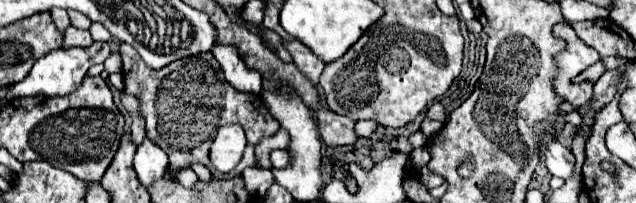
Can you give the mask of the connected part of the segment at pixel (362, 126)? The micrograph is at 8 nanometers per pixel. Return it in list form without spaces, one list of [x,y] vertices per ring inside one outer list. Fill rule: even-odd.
[[[361,120],[356,123],[355,130],[359,137],[369,138],[377,127],[377,122],[373,120]]]

